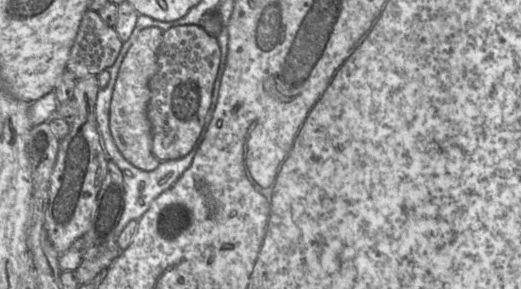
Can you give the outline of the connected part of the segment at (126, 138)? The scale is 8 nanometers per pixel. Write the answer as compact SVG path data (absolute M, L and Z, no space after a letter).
M158 27L140 31L122 61L110 104L109 127L118 150L129 163L144 171L152 171L161 163L152 151L148 103L151 97L149 81L157 72L157 52L163 32Z

